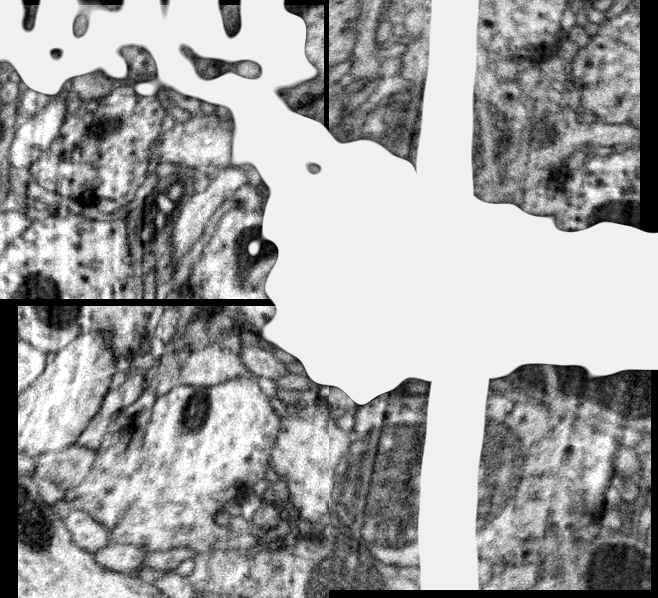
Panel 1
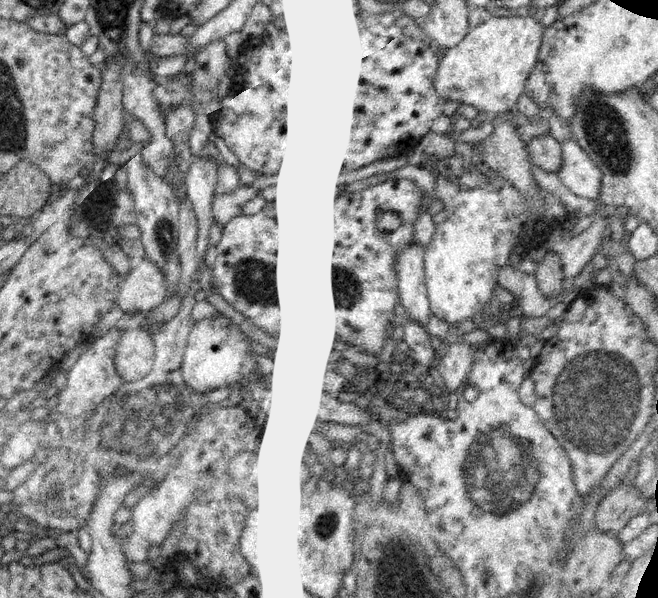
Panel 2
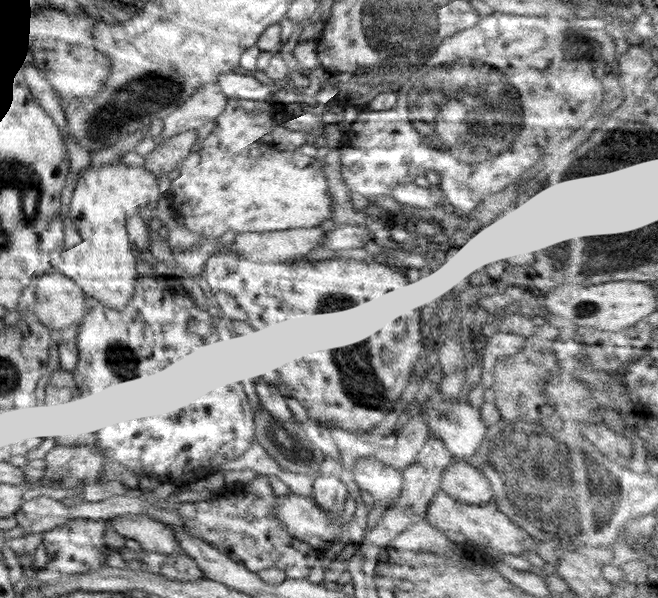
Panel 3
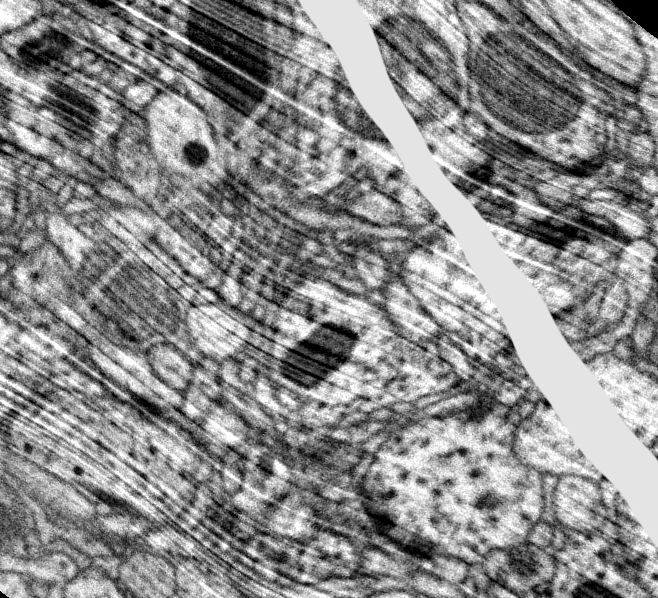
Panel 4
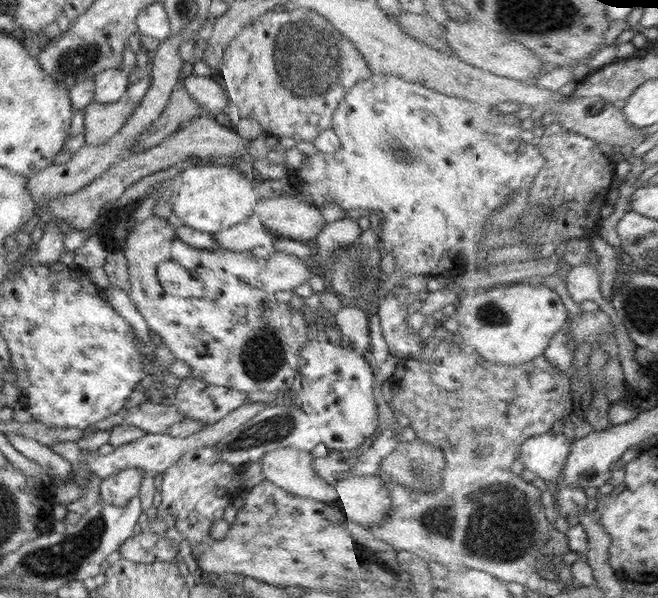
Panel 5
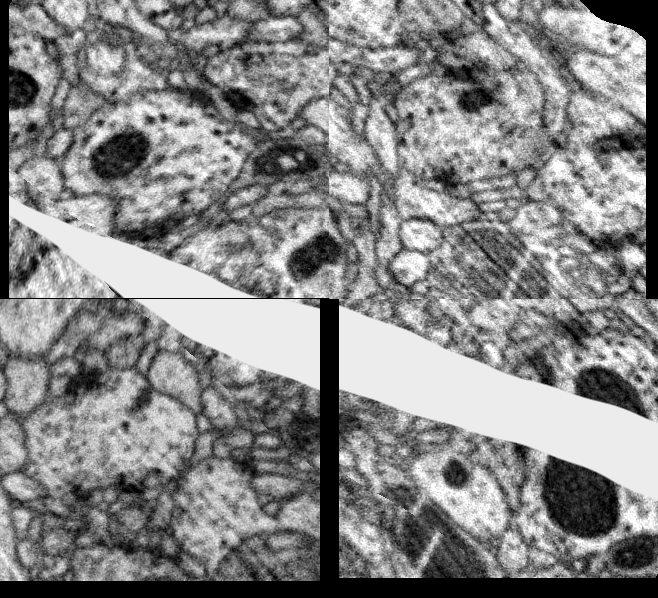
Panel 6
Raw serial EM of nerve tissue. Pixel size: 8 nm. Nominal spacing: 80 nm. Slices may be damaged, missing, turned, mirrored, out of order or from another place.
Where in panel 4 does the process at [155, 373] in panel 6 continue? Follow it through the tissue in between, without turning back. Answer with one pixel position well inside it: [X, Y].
[414, 324]

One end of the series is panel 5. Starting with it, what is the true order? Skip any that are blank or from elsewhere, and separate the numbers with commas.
5, 2, 4, 3, 6, 1

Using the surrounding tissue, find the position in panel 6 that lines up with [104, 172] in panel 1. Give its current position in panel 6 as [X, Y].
[263, 95]

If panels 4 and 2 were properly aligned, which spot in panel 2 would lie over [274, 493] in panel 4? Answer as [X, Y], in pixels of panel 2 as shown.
[158, 195]

